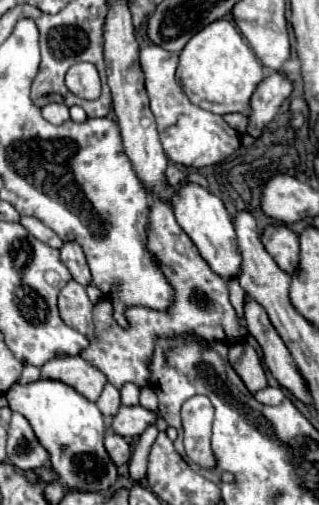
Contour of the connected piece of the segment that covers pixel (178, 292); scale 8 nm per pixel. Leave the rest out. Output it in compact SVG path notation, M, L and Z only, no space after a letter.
M153 201L151 215L149 215L149 249L153 251L153 257L161 265L161 271L165 271L167 279L175 287L175 303L173 311L161 313L161 311L149 311L149 309L129 309L129 329L121 329L113 317L111 317L111 301L105 299L103 303L93 307L95 317L95 329L97 339L89 343L87 349L81 351L81 357L97 367L109 383L113 383L117 389L121 389L125 383L135 383L143 387L149 381L149 369L147 363L151 361L155 339L157 337L173 337L183 333L193 333L201 339L221 339L227 345L245 339L247 329L239 325L235 311L229 303L229 289L227 283L215 275L205 259L201 257L195 243L187 237L187 233L179 227L173 209L169 203Z

